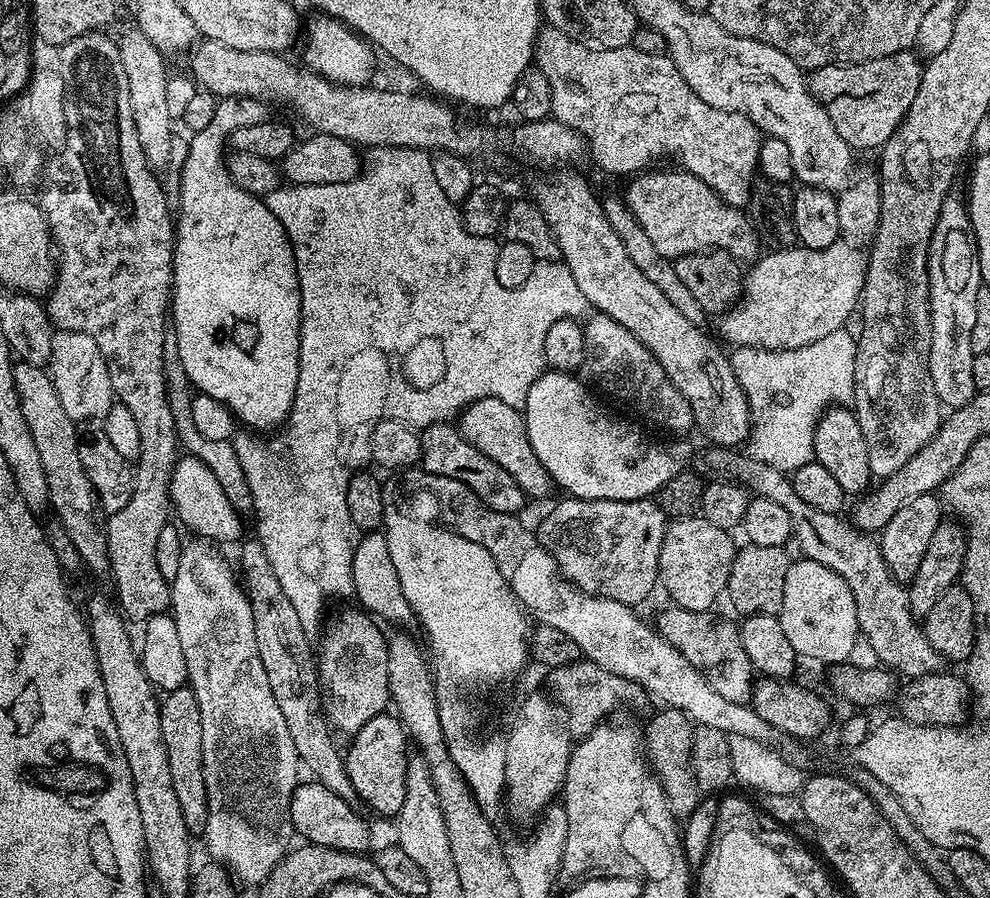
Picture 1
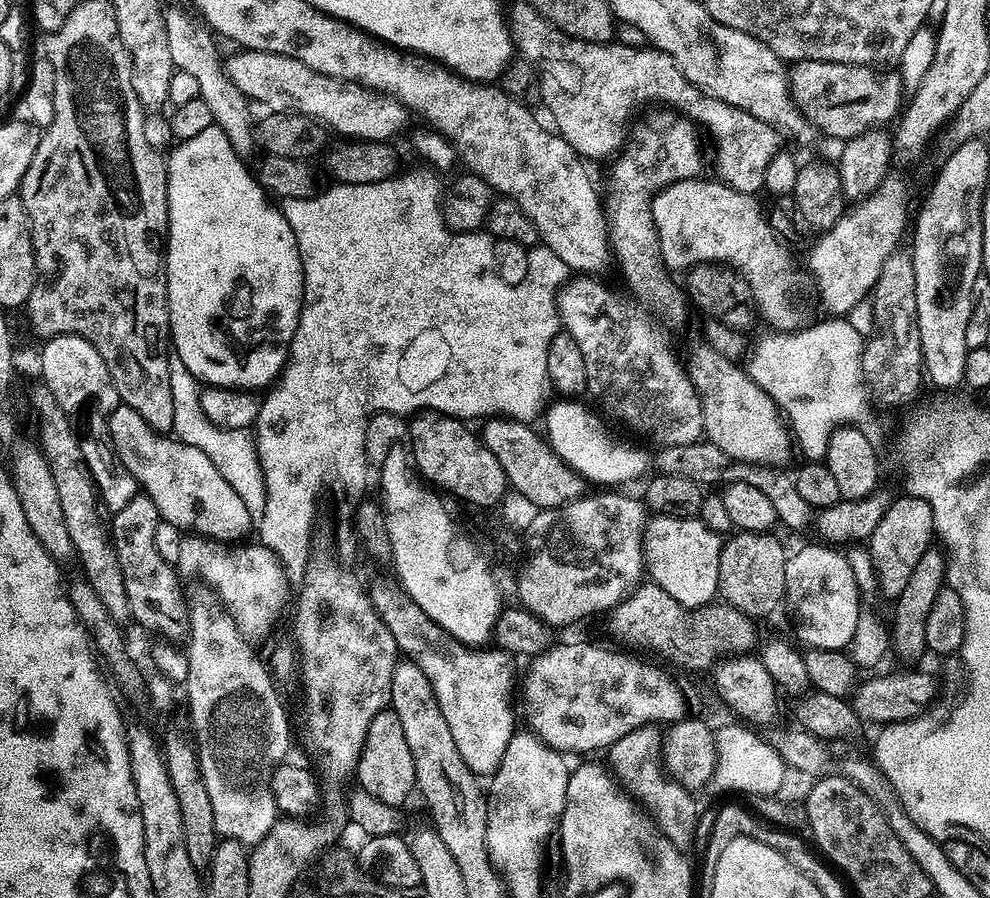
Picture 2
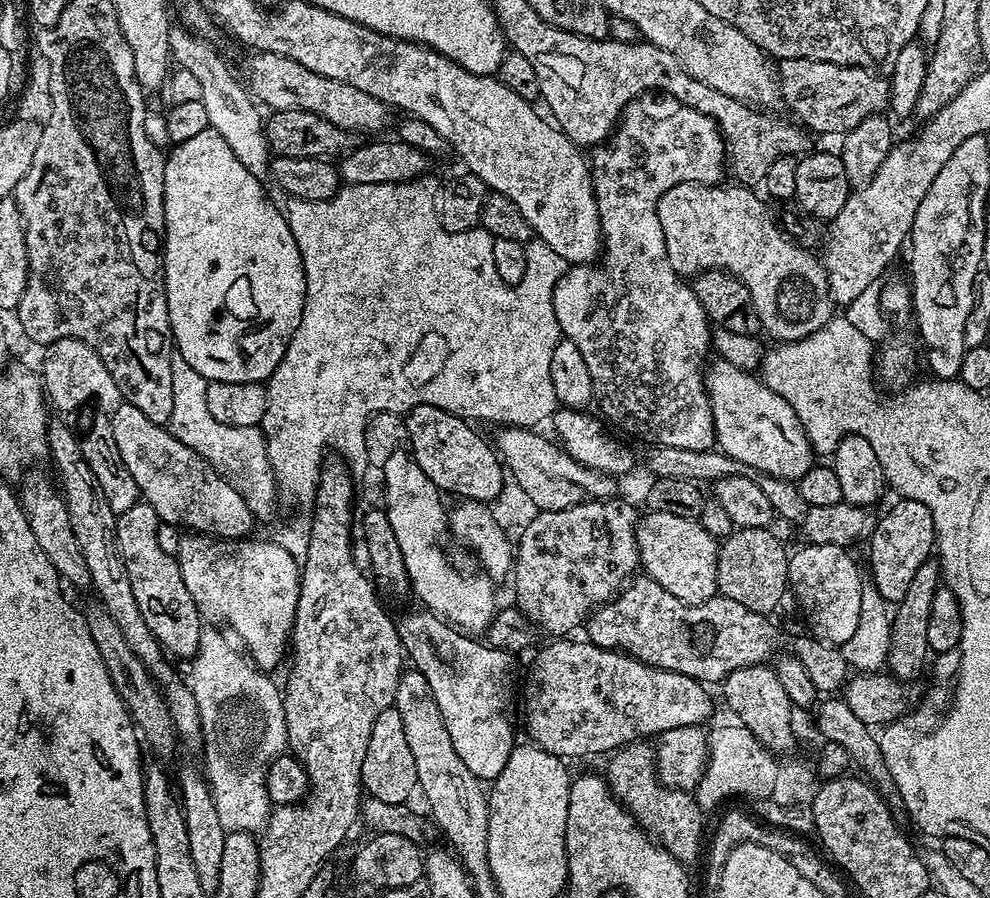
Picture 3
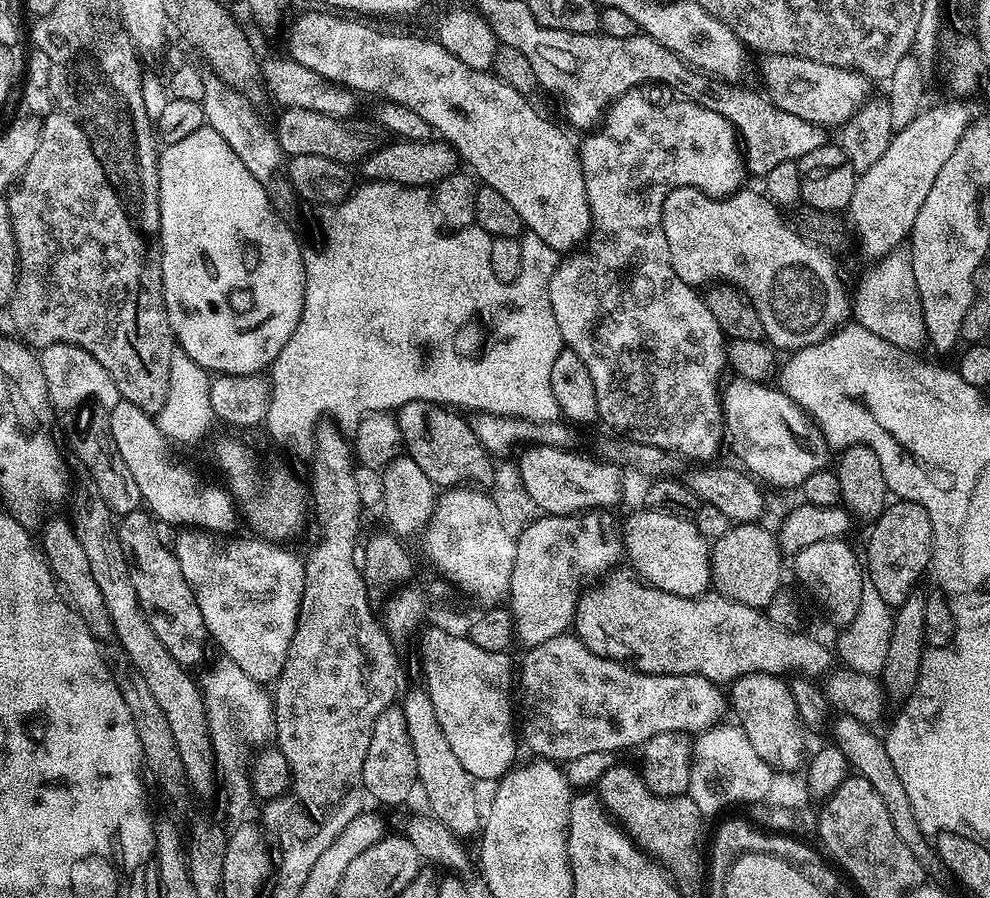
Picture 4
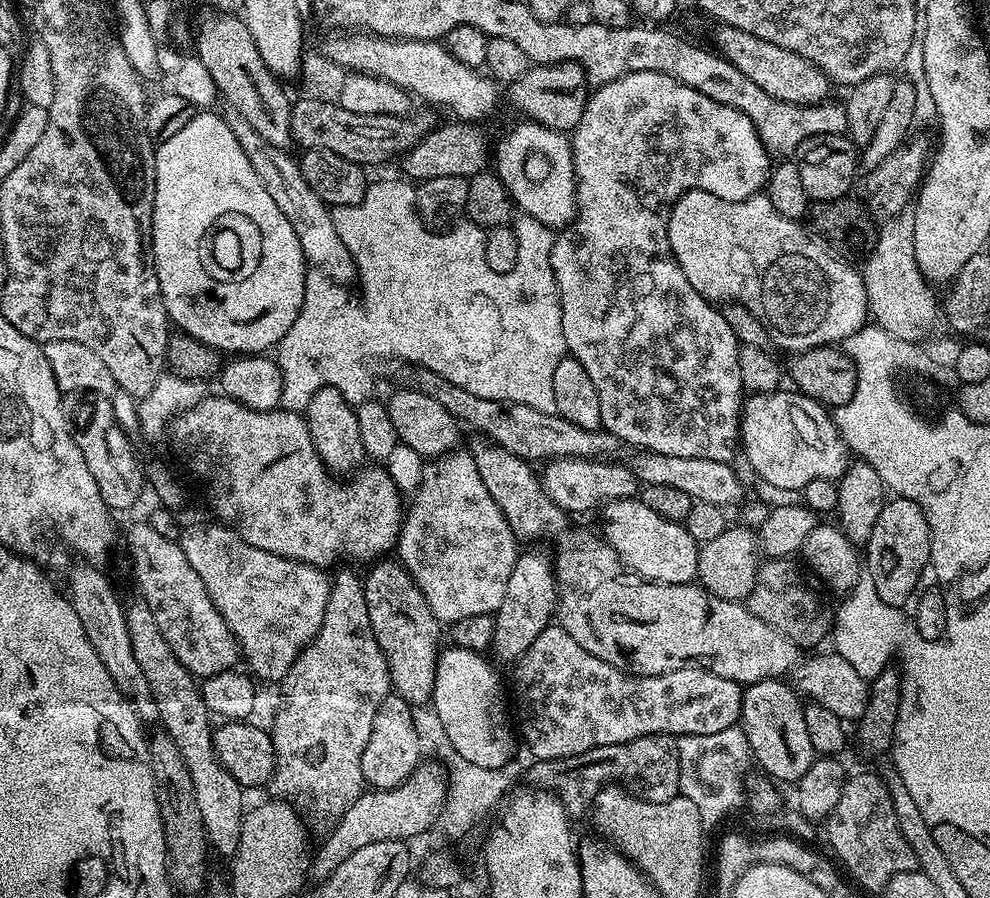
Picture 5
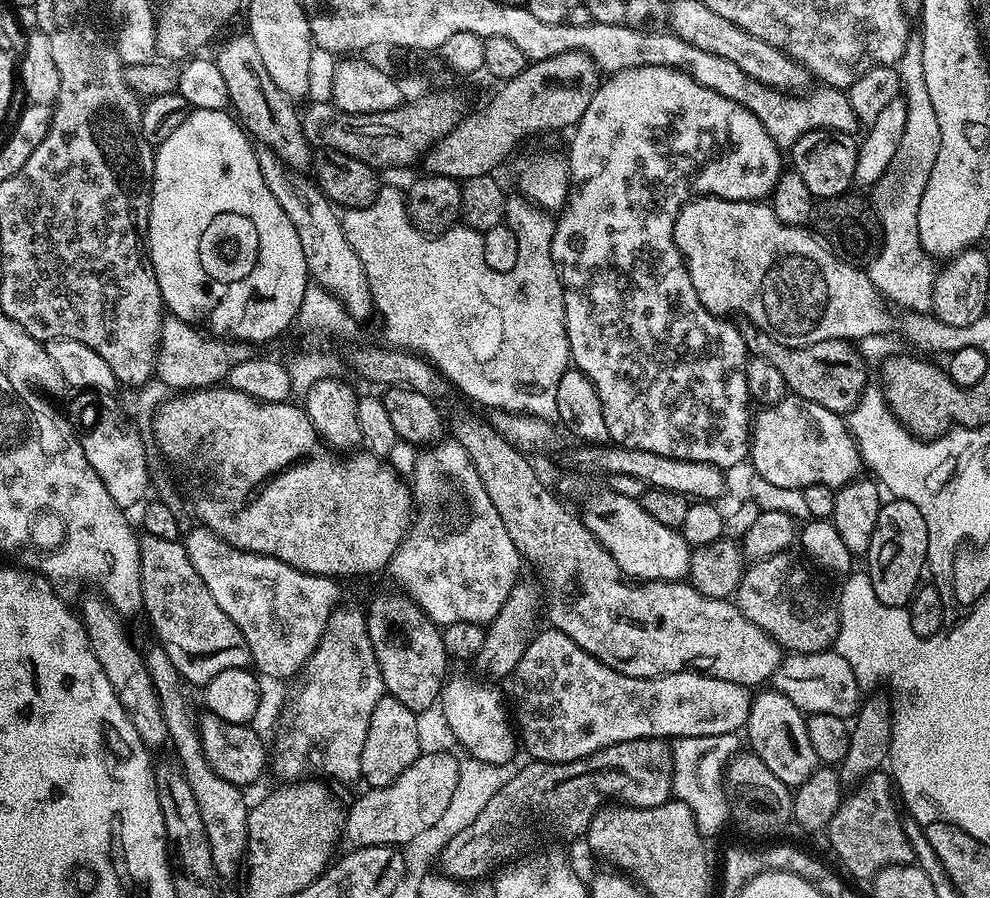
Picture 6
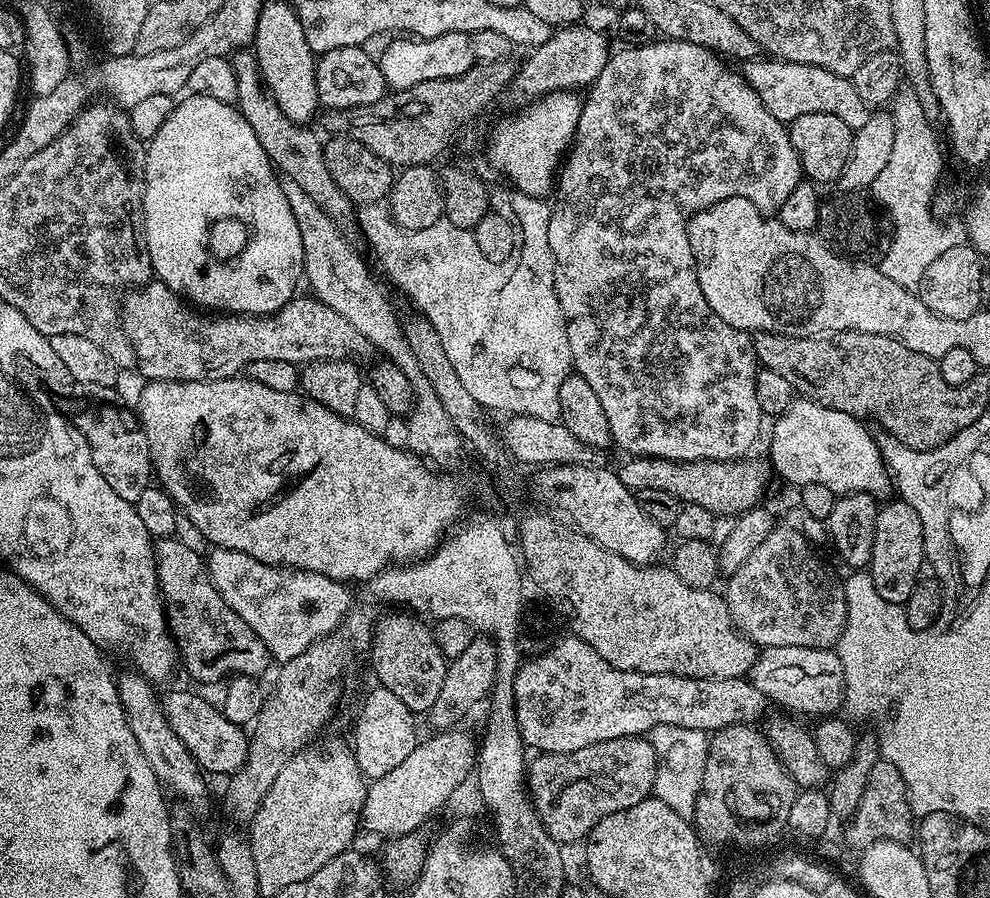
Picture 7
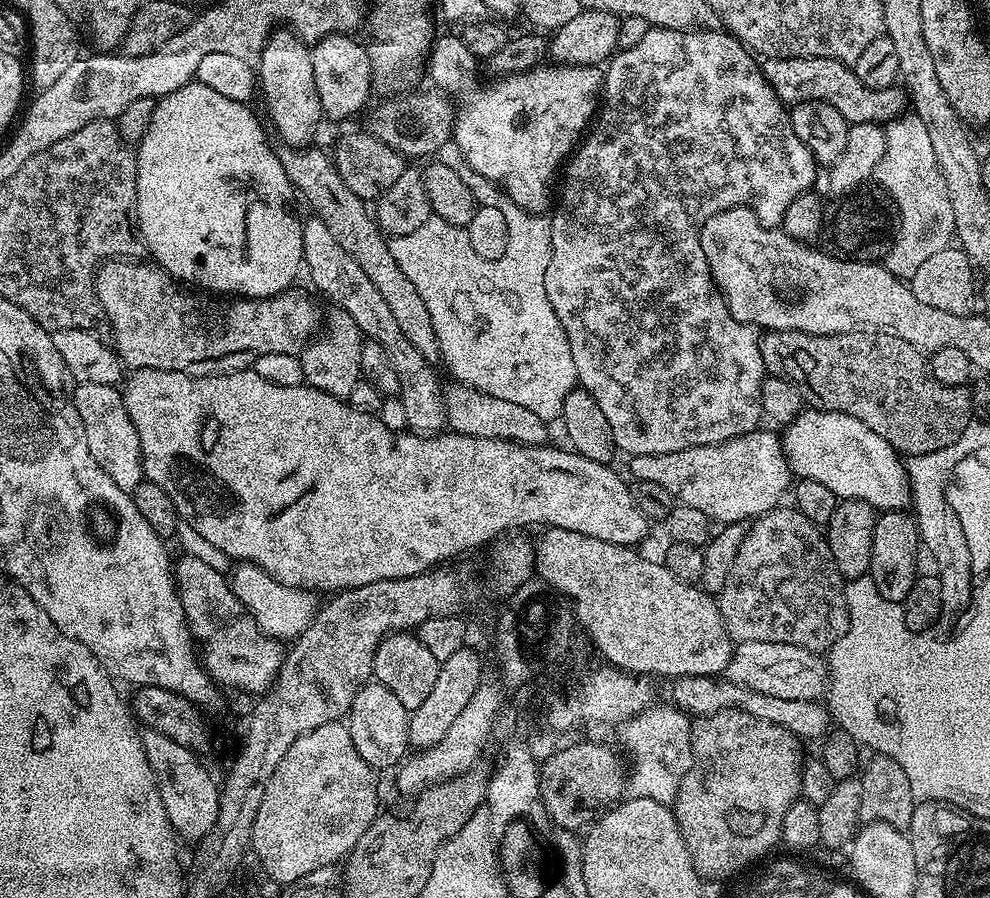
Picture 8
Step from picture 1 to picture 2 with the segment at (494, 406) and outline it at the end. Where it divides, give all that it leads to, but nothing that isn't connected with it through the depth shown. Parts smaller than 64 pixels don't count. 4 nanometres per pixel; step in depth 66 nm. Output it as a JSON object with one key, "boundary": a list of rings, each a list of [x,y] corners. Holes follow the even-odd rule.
{"boundary":[[[493,416],[483,421],[482,439],[486,450],[498,458],[498,466],[506,474],[511,491],[524,495],[541,508],[557,508],[585,495],[586,482],[549,448],[545,437],[532,429],[531,423],[509,420],[507,416]]]}

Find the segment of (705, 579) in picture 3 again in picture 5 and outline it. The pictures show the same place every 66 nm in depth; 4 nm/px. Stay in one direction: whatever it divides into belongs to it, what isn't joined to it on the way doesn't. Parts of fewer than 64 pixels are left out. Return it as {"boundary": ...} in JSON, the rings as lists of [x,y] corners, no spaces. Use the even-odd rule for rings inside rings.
{"boundary":[[[640,498],[609,500],[604,512],[603,539],[616,552],[621,565],[653,584],[691,584],[696,580],[700,549],[683,523],[667,521]]]}

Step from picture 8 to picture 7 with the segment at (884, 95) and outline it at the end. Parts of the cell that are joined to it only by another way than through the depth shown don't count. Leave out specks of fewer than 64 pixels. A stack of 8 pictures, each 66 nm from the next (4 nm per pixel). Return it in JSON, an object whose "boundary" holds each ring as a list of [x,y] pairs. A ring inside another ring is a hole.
{"boundary":[[[775,58],[765,61],[760,72],[750,76],[750,83],[770,114],[774,114],[774,118],[791,122],[815,112],[825,112],[834,114],[834,118],[842,118],[842,122],[846,122],[846,126],[854,130],[866,123],[866,118],[870,115],[869,105],[858,98],[858,90],[854,90],[849,77],[834,74],[822,66],[806,66]]]}

